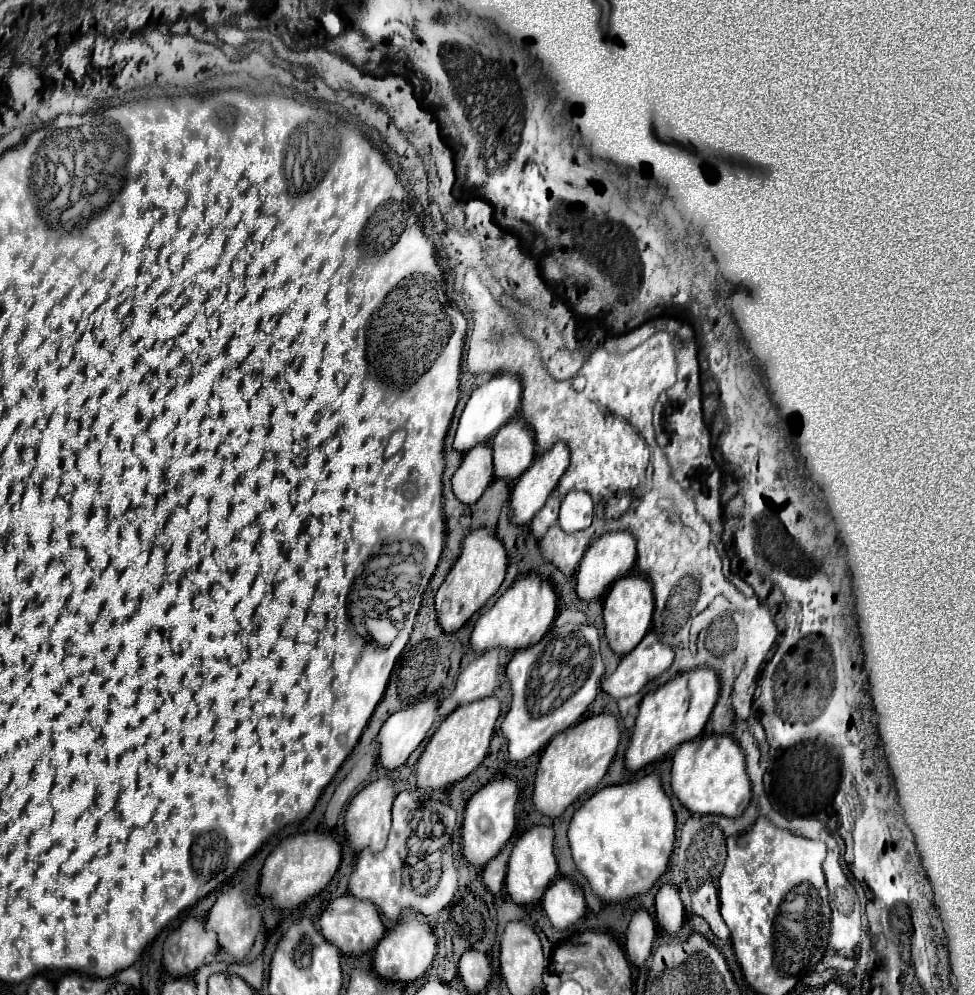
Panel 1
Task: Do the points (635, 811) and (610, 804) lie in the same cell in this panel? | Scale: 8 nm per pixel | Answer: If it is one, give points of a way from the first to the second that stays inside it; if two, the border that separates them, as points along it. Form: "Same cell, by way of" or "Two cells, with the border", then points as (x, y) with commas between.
Same cell, by way of (621, 808)

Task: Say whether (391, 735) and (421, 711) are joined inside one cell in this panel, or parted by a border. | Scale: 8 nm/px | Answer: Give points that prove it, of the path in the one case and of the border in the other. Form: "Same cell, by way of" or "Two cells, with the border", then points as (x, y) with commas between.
Same cell, by way of (407, 722)

